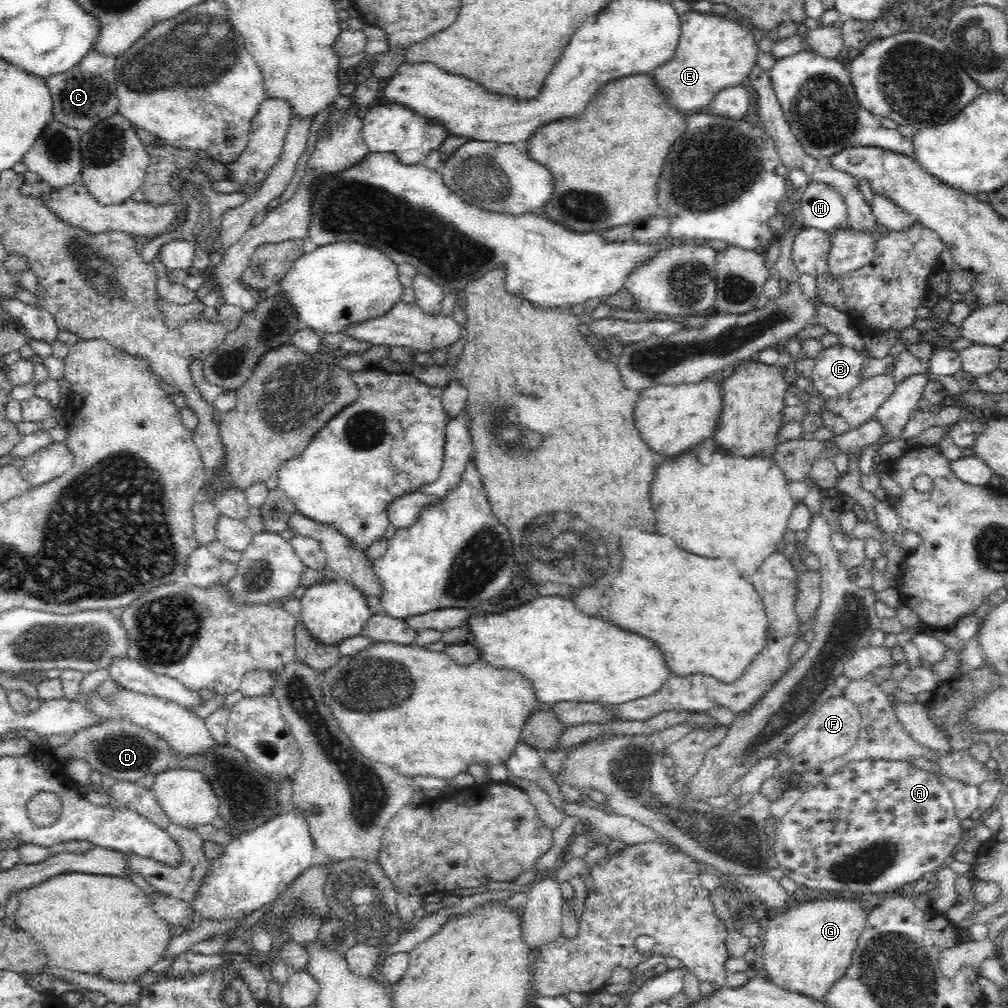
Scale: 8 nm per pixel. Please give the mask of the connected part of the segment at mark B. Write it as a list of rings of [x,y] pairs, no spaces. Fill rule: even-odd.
[[[838,344],[824,349],[815,359],[813,379],[817,391],[828,399],[841,397],[857,388],[864,378],[861,370],[869,354]]]

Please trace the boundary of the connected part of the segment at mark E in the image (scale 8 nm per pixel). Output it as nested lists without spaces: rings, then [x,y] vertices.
[[[690,10],[679,15],[679,19],[680,38],[674,56],[654,69],[654,72],[651,72],[649,76],[654,78],[656,85],[660,86],[662,94],[666,96],[666,100],[674,108],[678,108],[680,112],[688,112],[689,115],[693,112],[704,111],[718,92],[742,84],[742,80],[750,74],[750,70],[757,64],[756,56],[758,56],[760,35],[745,22],[712,12],[699,13]]]

